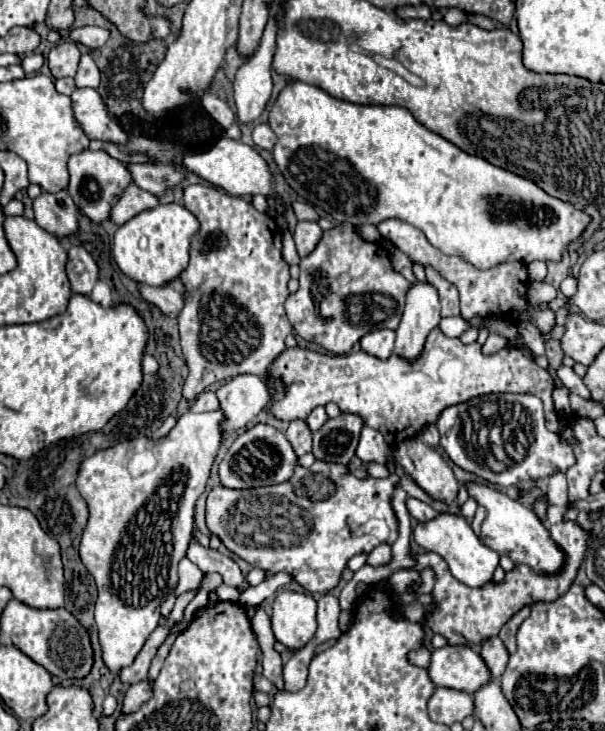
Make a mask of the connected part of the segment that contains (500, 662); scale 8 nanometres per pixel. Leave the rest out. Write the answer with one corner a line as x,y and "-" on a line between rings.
491,637
483,643
483,649
481,649
481,657
483,661
487,663
491,675
495,679
499,679
507,667
507,661
509,661
509,651
507,647
503,645
503,641
499,637

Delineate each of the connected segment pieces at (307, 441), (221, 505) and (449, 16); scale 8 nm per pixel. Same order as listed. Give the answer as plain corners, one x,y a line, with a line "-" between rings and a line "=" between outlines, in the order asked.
301,419
291,421
285,437
293,445
293,451
297,453
297,457
301,457
301,455
305,455
305,453
311,451
311,431
309,431
309,427
307,427
305,421
301,421
=
315,461
309,469
297,465
295,473
289,481
269,487
255,487
255,489
229,489
217,485
209,491
207,497
207,527
211,535
219,537
221,543
233,551
243,561
251,563
265,571
265,579
273,577
275,573
289,573
293,581
303,585
311,593
327,593
337,587
343,569
353,555
371,553
377,547
377,537
373,535
349,535
349,531
361,531
363,523
369,519
385,519
389,527
389,543
397,539
397,519
391,511
391,491
397,483
397,475
387,479
373,479
367,475
359,479
347,473
347,467
337,463
=
447,9
445,13
445,23
449,27
459,27
463,23
467,23
467,15
463,11
457,11
457,9

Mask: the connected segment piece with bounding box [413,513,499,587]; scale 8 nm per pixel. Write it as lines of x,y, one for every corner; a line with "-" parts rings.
437,513
437,517
433,517
425,523
417,523
417,527
413,529
413,537
415,537
417,545
421,545
425,551
433,551
433,553
441,555
447,561
451,575
469,587
481,587
483,583
491,581
493,571
499,565
499,553
495,553
493,549
483,545
461,515

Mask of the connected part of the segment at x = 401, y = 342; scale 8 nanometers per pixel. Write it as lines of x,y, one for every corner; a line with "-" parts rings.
417,281
415,285
411,285
401,323
397,327
393,353
407,361
419,359
429,331
439,325
439,311
439,297
431,283

